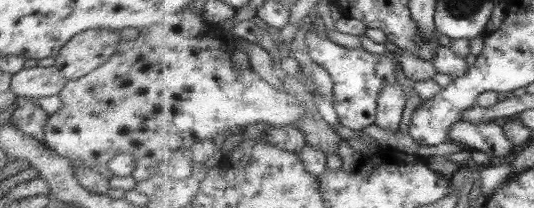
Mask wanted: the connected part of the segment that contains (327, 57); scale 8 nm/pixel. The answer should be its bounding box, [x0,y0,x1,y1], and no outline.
[305,28,400,131]

